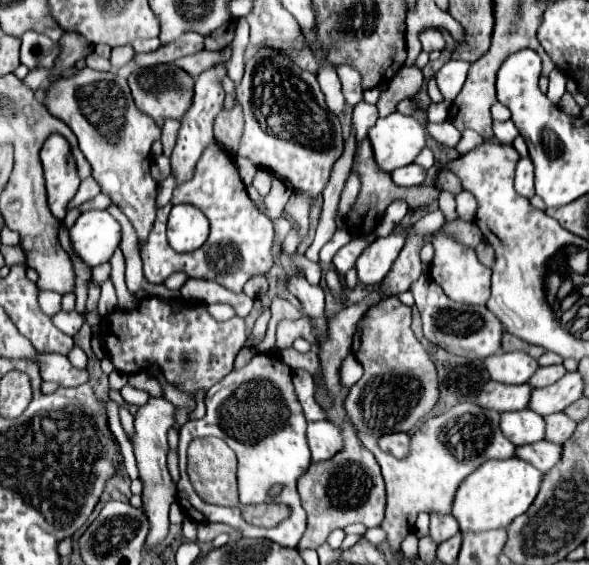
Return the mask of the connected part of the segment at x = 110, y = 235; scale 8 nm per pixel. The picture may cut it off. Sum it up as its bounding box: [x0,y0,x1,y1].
[69,211,121,265]

